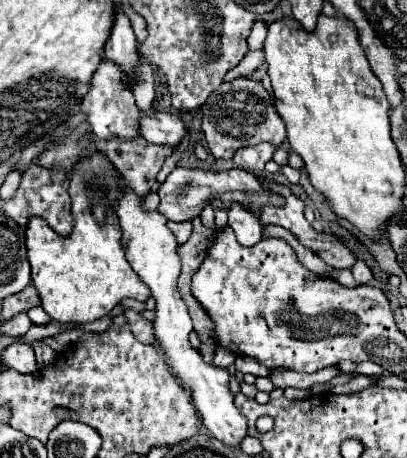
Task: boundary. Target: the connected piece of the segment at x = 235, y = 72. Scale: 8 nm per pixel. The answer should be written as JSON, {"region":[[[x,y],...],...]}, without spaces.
{"region":[[[262,50],[250,51],[246,57],[236,66],[230,70],[224,77],[224,82],[229,82],[235,78],[249,75],[256,70],[256,67],[263,61],[264,53]]]}

